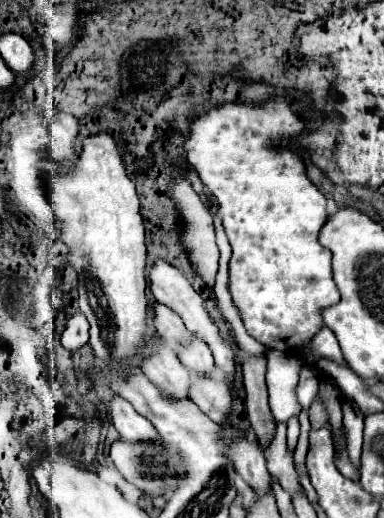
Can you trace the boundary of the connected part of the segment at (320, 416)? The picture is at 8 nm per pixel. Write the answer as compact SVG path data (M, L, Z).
M316 397L312 407L310 407L310 423L312 423L312 429L318 429L318 427L330 427L328 423L328 415L324 411L324 405L322 401Z

